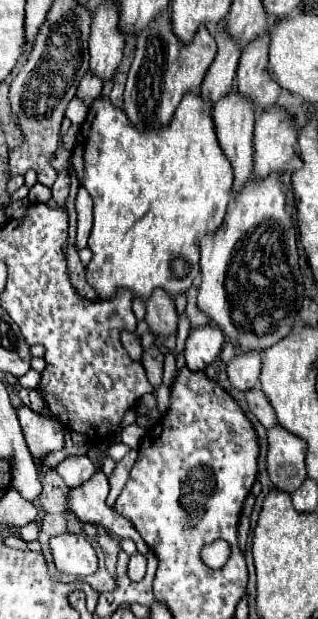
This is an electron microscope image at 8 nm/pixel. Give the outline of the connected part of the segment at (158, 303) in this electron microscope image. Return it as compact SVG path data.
M155 290L155 294L147 300L147 316L145 316L149 328L161 336L169 336L177 330L177 312L173 298L167 296L163 290Z

